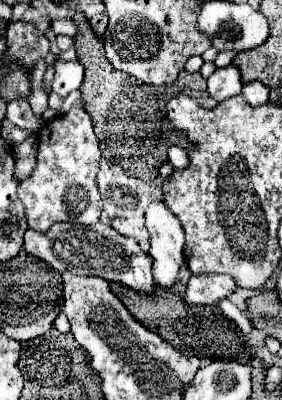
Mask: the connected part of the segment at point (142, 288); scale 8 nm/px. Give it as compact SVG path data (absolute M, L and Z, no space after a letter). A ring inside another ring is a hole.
M59 222L53 224L45 234L39 234L35 230L25 232L25 250L31 256L39 256L51 268L57 272L73 272L77 276L99 276L109 282L121 282L137 292L151 294L155 288L155 280L151 276L151 258L145 254L139 244L133 238L119 236L111 226L107 224L71 224L71 222Z

